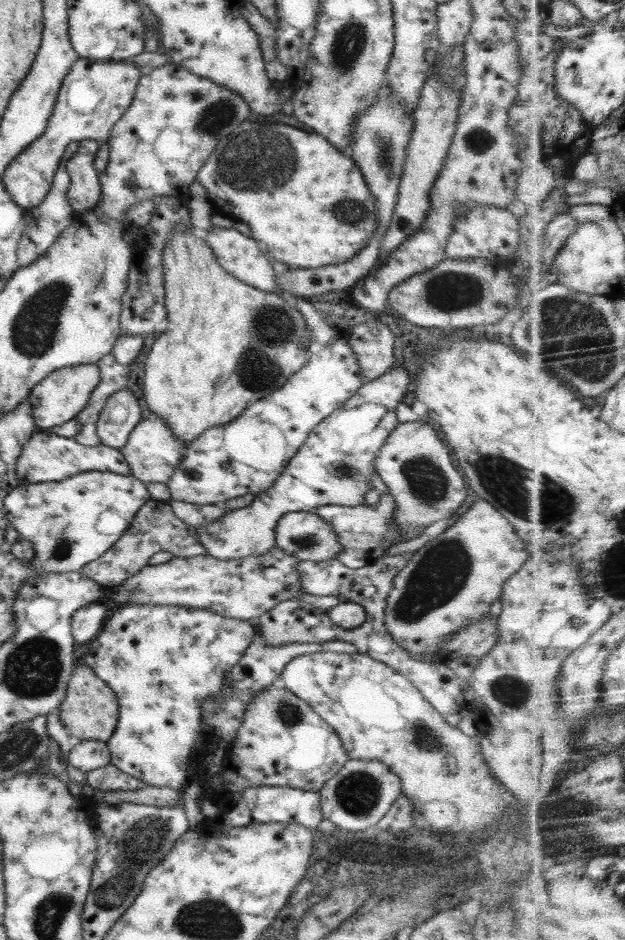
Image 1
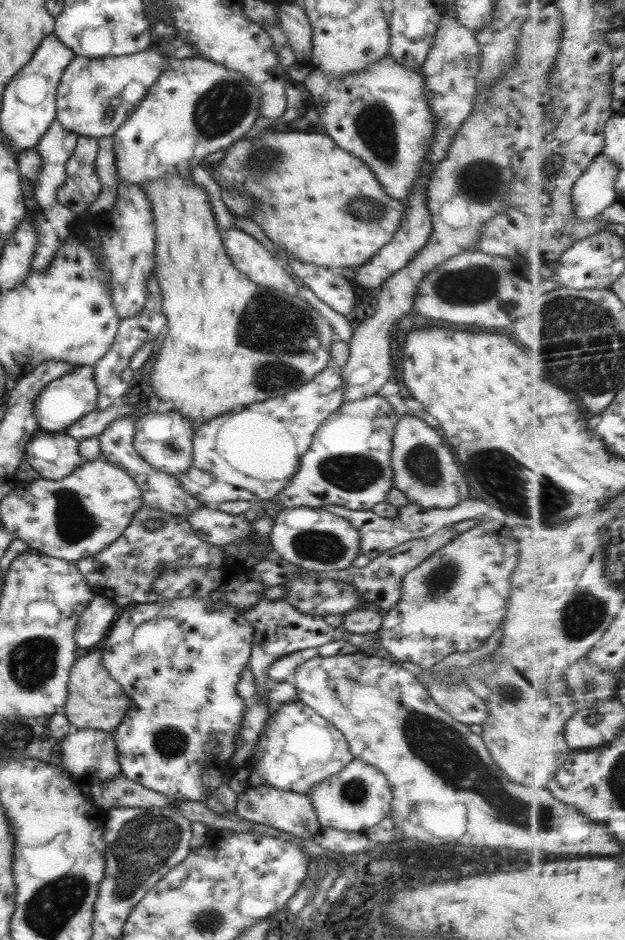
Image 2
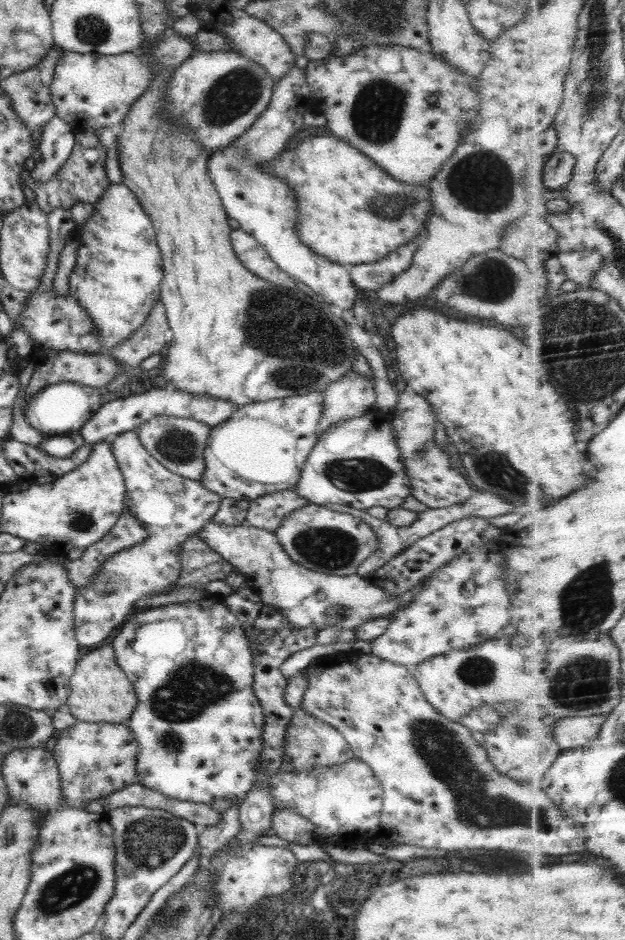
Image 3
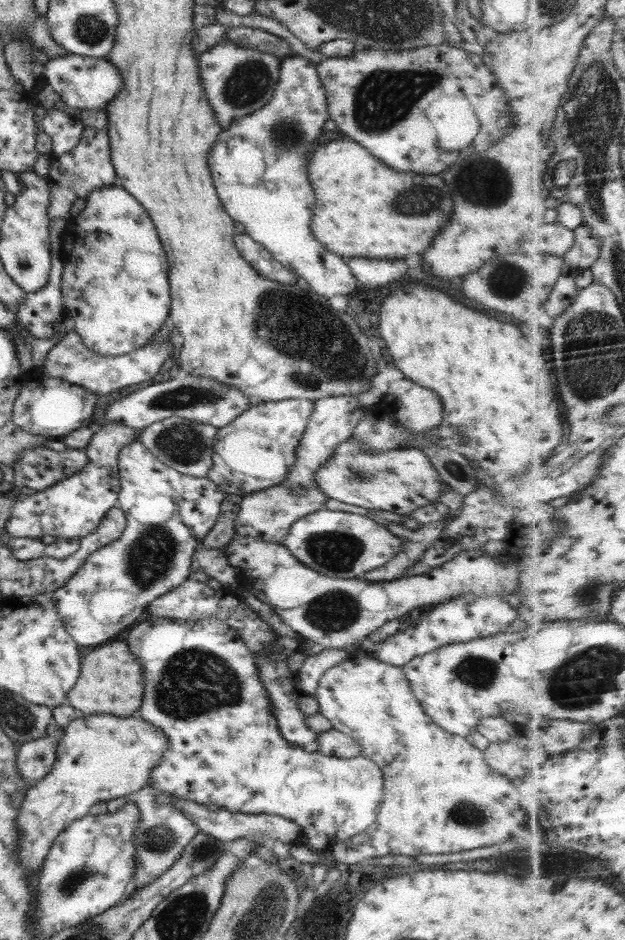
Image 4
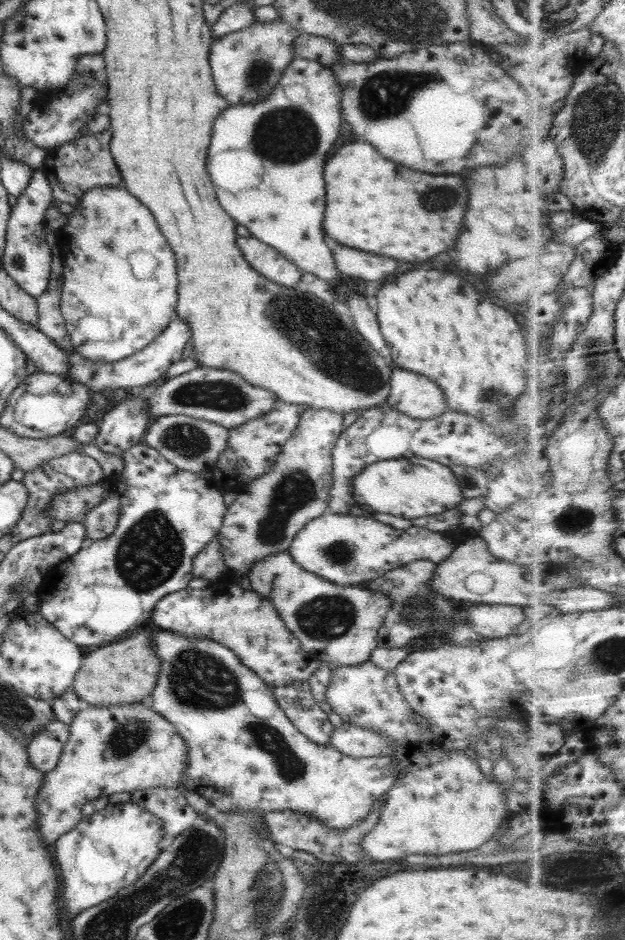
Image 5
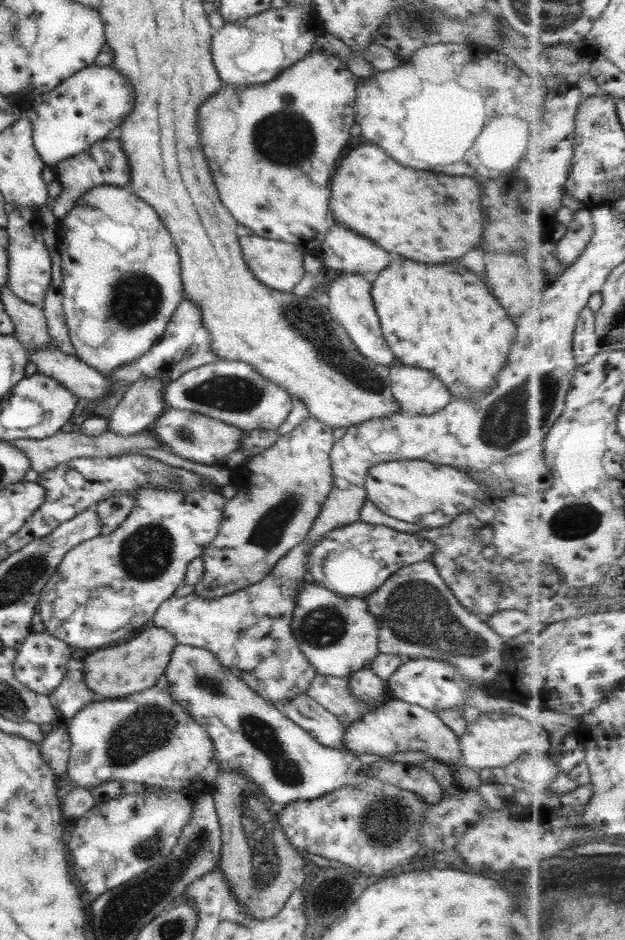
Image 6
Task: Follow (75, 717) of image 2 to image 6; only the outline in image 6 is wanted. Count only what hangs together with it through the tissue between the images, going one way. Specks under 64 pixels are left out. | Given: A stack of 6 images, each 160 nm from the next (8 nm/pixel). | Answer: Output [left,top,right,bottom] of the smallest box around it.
[82,627,177,698]

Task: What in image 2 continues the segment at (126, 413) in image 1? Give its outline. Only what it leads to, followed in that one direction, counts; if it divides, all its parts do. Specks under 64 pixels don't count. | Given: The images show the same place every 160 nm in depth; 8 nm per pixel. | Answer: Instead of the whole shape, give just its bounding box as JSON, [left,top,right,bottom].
[98,415,212,519]

